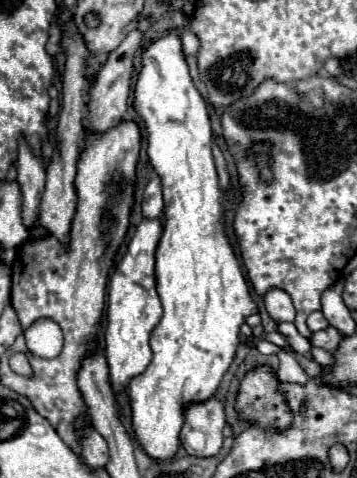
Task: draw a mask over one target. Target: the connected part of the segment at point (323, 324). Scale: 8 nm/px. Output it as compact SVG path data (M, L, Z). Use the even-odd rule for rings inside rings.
M313 312L309 318L307 318L307 326L311 332L317 332L317 330L325 330L329 326L327 318L321 314L321 312Z

